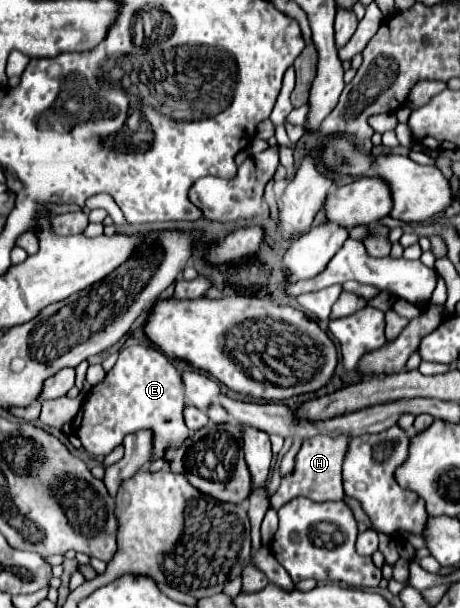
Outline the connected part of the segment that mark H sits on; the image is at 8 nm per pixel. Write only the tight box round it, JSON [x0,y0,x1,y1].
[271,435,349,509]

